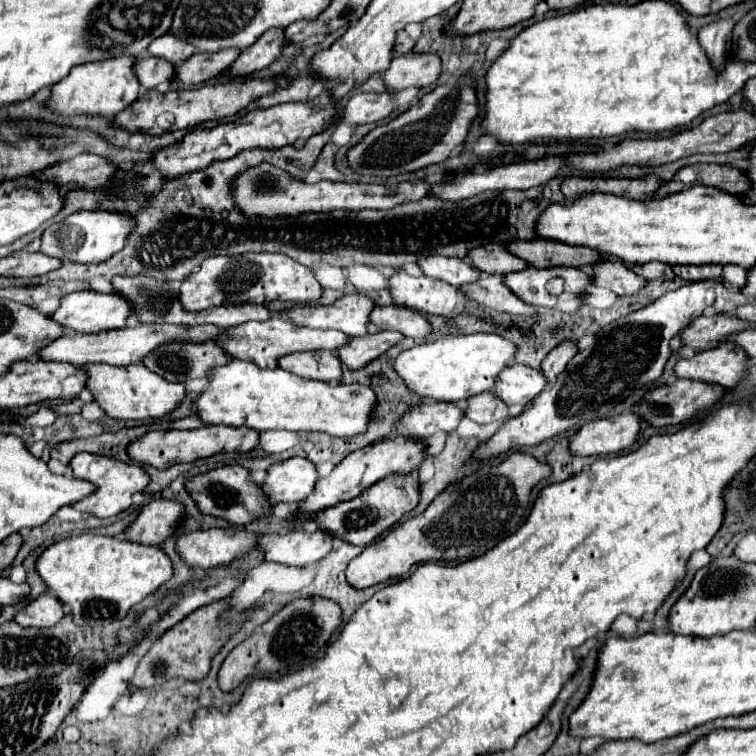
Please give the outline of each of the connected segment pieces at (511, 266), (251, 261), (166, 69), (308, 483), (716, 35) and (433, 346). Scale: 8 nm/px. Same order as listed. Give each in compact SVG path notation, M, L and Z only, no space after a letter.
M487 242L485 246L473 248L467 254L467 258L471 260L473 268L477 268L479 272L501 274L501 276L525 270L525 266L529 266L527 262L521 262L521 258L509 254L509 250L505 250L505 244L495 244L495 242Z
M239 254L239 256L213 256L207 258L197 272L187 276L181 284L181 304L185 310L205 310L219 306L221 302L229 304L269 304L273 300L283 302L313 302L321 296L321 284L315 280L313 272L303 264L287 258L285 254Z
M147 56L137 62L135 74L137 74L143 88L147 88L147 90L149 88L163 88L163 86L171 84L175 78L175 64L171 64L163 58Z
M289 458L269 466L263 482L263 494L271 506L279 502L299 504L313 492L315 482L317 470L313 462L307 458Z
M721 18L721 20L715 20L715 22L699 28L699 32L697 32L701 46L705 48L705 52L709 54L709 58L715 66L723 66L723 62L725 62L725 52L731 42L733 26L735 26L735 20Z
M467 334L437 338L433 342L413 346L411 350L403 350L393 360L393 370L403 384L421 398L461 402L473 394L491 390L495 376L509 362L513 362L513 342L495 334Z

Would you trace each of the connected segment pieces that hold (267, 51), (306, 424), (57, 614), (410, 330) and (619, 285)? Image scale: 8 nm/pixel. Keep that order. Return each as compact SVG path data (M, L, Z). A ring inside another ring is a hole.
M267 30L253 46L249 46L249 50L241 52L241 58L237 58L229 72L235 76L249 76L253 72L259 72L271 66L283 54L285 46L285 30Z
M231 360L225 366L215 366L209 372L209 384L195 400L195 412L197 418L203 424L225 424L225 426L247 426L253 430L291 430L291 432L327 432L331 436L339 438L351 438L361 432L365 432L365 426L369 422L369 410L373 410L373 390L367 386L353 386L353 384L327 384L319 380L307 380L301 376L295 376L287 370L273 368L263 370L255 366L253 362L245 360Z
M48 588L48 591L41 596L37 596L35 600L31 600L25 608L21 608L13 622L17 622L23 628L47 628L53 626L55 622L59 622L65 616L61 602L55 600L54 592ZM52 593L54 596L51 596Z
M373 306L369 322L381 330L395 330L411 338L425 338L431 334L431 324L419 312L403 306Z
M601 260L593 266L593 282L595 286L605 286L613 290L617 296L635 294L645 286L645 278L637 276L631 268L621 266L617 260Z

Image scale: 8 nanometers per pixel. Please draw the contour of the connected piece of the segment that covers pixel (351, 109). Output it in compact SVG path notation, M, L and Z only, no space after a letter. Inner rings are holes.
M357 92L349 104L343 110L343 120L353 122L353 124L369 124L369 122L379 122L383 118L389 118L391 112L395 110L393 104L395 96L389 92L381 94L363 94Z

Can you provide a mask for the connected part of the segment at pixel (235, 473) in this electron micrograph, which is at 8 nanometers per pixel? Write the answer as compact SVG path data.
M221 466L205 474L191 476L185 482L185 490L203 514L225 518L227 522L237 526L249 524L251 520L261 518L271 510L271 506L261 498L261 484L249 484L247 470L243 466Z

